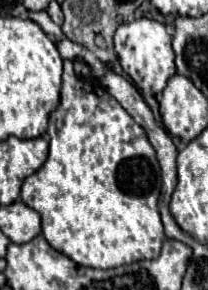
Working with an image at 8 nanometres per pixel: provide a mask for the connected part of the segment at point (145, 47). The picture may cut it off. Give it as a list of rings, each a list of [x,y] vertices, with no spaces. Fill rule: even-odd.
[[[139,18],[121,24],[115,32],[115,52],[121,68],[129,74],[139,92],[157,96],[163,92],[167,80],[175,74],[175,54],[171,48],[171,36],[167,34],[165,24],[157,20]]]

